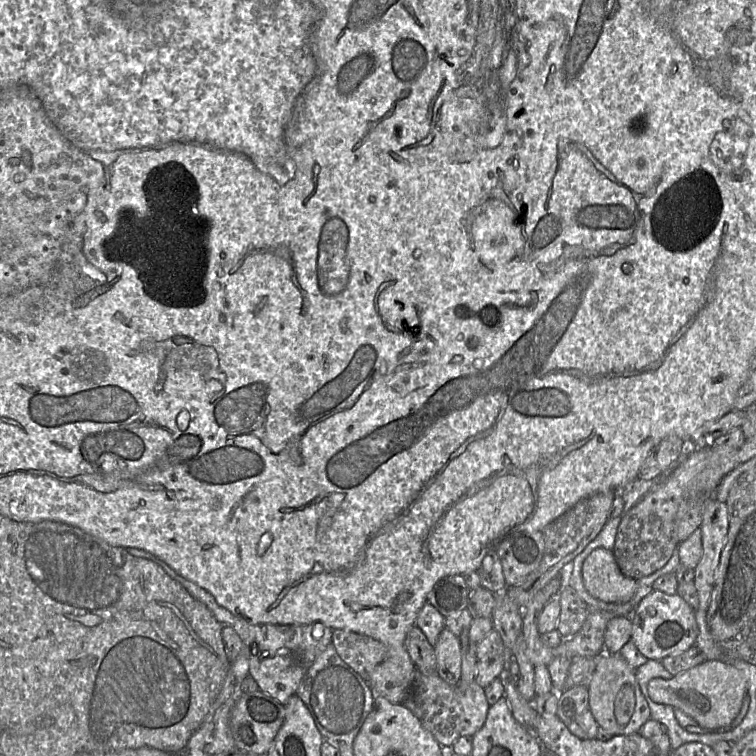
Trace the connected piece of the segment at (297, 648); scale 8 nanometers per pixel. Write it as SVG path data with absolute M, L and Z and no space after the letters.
M322 623L251 625L249 636L242 641L249 674L262 692L285 705L289 697L296 694L307 669L332 641L332 631Z

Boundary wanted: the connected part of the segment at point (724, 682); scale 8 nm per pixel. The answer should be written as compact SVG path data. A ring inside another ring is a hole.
M707 660L671 679L654 678L648 682L648 693L654 702L682 710L704 729L730 725L739 714L747 691L744 673L729 663L716 660Z

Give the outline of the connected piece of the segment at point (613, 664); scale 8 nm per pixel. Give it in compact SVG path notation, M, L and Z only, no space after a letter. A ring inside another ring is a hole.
M605 653L588 682L589 709L597 724L612 735L630 735L639 732L650 719L650 708L635 675L635 668L619 654Z

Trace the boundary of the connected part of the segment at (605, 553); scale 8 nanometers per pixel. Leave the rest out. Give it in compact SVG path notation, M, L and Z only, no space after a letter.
M594 549L582 565L583 584L595 599L607 603L625 603L632 599L637 580L625 576L616 563L613 551Z

